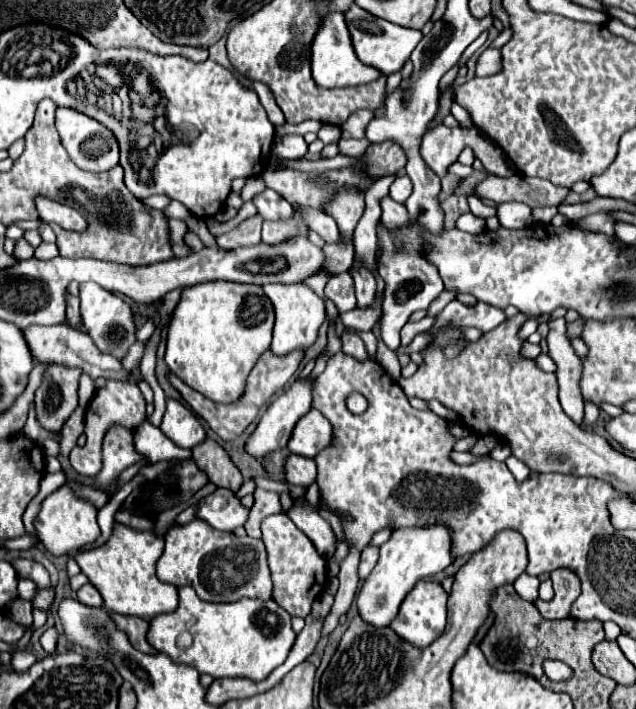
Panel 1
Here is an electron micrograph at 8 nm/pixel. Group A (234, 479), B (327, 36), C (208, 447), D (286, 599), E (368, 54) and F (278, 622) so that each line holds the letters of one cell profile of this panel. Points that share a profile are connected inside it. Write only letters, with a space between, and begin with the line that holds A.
A C
B
D
E
F

